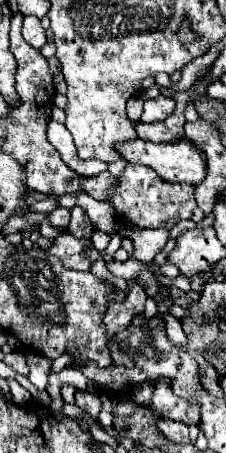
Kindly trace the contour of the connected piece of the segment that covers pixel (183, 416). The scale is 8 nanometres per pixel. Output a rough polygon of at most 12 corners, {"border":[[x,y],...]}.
{"border":[[157,379],[151,407],[159,417],[199,425],[197,403]]}

